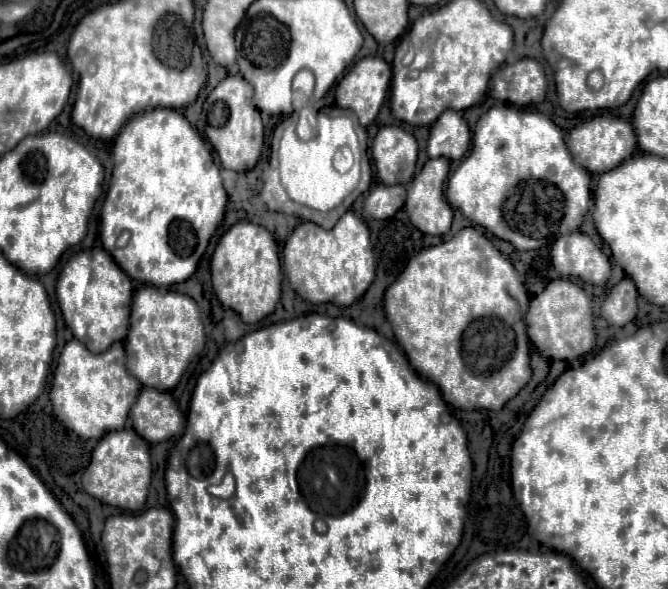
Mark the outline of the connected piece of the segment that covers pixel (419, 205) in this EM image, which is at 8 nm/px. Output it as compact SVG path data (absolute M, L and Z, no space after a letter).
M435 158L435 160L427 160L423 170L407 184L407 202L405 202L405 212L411 220L411 224L415 228L419 228L423 234L433 234L433 236L441 236L451 228L451 220L453 220L453 210L447 204L445 196L443 196L443 184L449 172L449 160L447 158Z

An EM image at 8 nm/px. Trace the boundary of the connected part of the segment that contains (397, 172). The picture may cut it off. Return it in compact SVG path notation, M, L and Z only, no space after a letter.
M383 126L371 146L377 178L383 184L407 184L415 174L417 140L401 126Z

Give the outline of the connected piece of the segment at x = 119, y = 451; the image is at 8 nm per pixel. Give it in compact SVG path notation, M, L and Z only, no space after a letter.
M117 430L105 434L91 454L91 462L83 474L83 490L103 504L123 510L141 510L151 484L149 444L135 434L135 430Z

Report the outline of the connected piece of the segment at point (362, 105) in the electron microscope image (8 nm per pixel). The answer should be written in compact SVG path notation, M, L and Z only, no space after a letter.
M377 56L361 58L337 84L337 106L357 114L361 126L369 126L387 96L391 82L391 66Z

